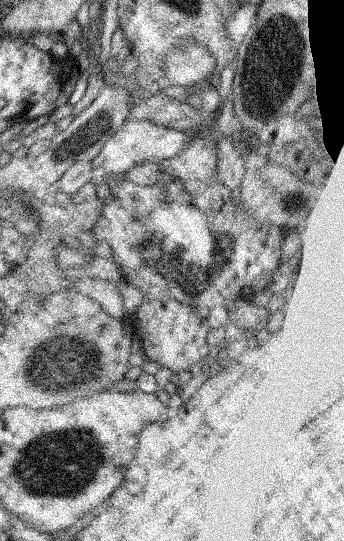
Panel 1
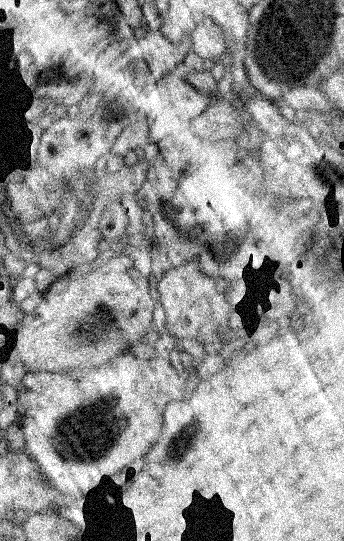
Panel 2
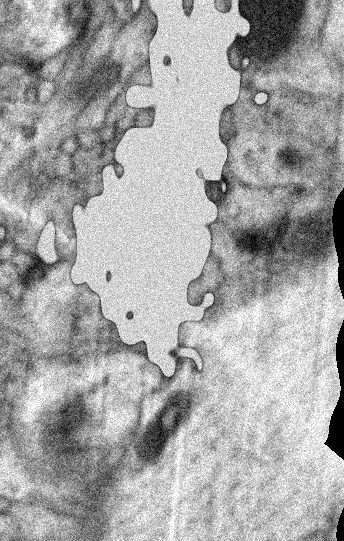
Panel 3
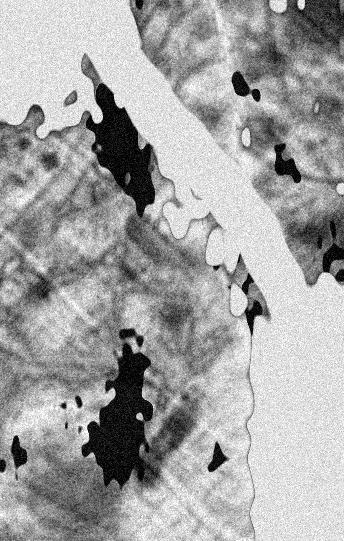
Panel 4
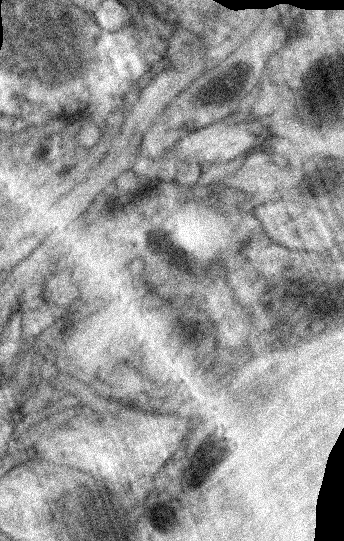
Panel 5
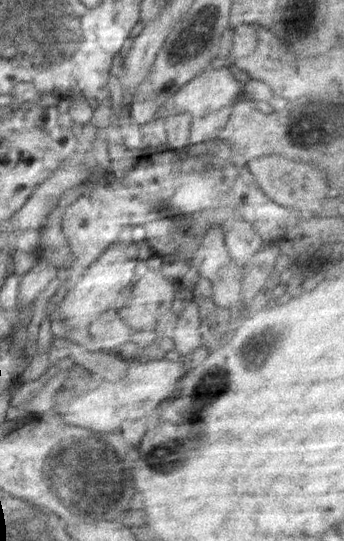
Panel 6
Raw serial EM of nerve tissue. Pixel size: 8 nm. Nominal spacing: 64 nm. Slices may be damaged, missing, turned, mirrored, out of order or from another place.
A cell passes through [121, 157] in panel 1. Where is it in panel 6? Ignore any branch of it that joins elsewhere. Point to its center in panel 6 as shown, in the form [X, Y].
[213, 91]

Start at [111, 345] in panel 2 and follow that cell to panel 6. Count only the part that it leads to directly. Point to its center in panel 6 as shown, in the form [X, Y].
[110, 275]

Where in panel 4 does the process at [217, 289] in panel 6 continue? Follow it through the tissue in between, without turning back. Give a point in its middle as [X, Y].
[214, 320]

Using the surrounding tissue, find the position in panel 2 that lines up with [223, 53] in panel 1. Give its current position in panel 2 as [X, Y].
[233, 24]

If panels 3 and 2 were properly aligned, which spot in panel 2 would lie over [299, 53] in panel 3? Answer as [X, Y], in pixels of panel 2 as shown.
[326, 69]

